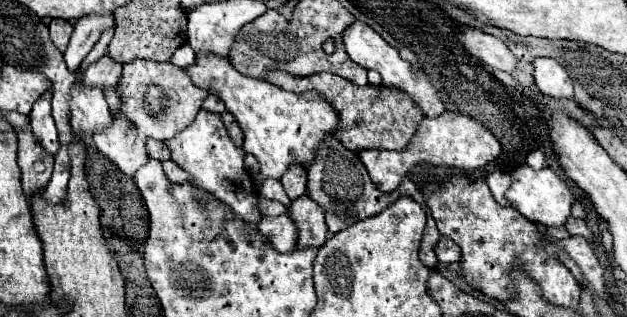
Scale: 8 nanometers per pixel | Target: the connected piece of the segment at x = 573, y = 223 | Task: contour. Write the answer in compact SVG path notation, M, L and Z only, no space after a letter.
M569 217L567 223L565 223L565 229L567 229L571 235L583 235L585 239L591 239L591 229L587 227L587 223L585 223L583 219L573 219L573 217Z

